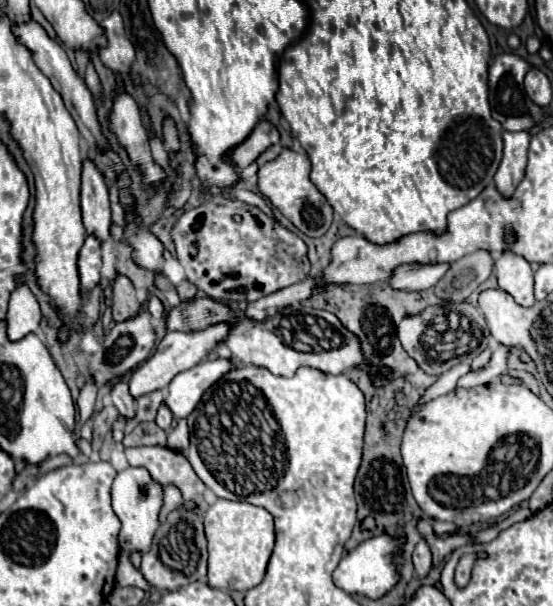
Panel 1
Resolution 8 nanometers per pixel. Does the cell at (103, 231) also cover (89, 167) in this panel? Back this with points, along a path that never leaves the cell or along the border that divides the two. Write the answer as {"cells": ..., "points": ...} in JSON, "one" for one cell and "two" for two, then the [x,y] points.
{"cells":"one","points":[[101,195]]}

